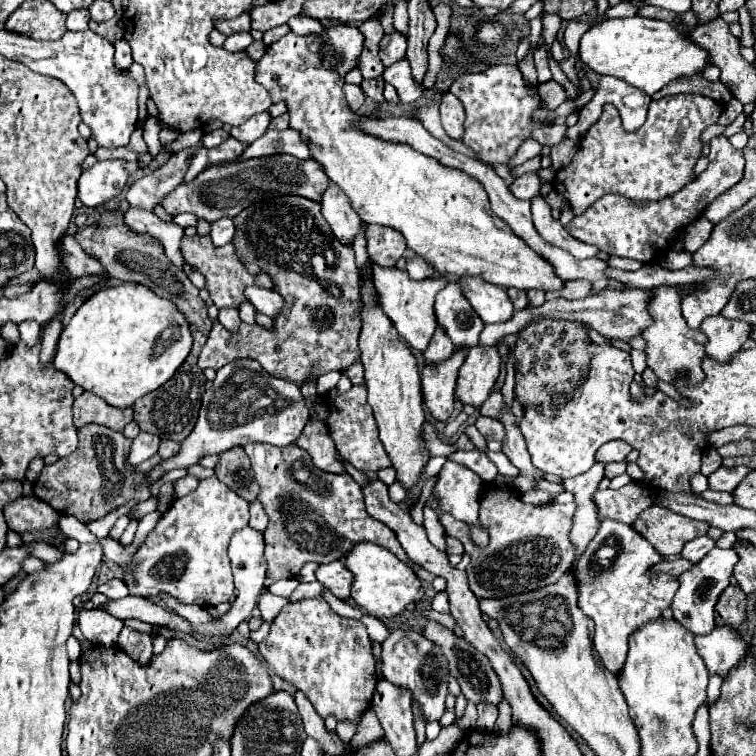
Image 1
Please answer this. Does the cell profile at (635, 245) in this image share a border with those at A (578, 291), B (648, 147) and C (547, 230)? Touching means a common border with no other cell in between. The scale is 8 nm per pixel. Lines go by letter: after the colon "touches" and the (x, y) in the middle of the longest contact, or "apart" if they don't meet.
A: apart
B: touches (635, 200)
C: touches (580, 240)

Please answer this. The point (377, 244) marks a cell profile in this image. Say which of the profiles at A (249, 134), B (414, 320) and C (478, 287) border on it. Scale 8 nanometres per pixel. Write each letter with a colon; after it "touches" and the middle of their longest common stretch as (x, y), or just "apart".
A: apart
B: touches (384, 266)
C: apart

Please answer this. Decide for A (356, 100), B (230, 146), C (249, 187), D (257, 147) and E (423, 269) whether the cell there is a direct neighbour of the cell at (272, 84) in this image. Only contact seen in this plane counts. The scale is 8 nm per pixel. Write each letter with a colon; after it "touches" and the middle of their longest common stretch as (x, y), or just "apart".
A: touches (346, 100)
B: apart
C: touches (322, 168)
D: touches (303, 139)
E: touches (425, 261)

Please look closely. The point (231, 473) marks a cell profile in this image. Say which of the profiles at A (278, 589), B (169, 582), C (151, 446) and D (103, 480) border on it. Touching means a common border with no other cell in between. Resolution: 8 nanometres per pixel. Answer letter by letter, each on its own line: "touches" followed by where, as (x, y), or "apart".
A: apart
B: touches (231, 489)
C: apart
D: apart

